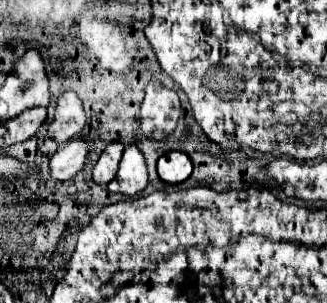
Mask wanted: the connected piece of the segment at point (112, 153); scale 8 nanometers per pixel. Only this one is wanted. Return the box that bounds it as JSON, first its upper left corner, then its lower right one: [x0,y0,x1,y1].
[93,142,125,186]

